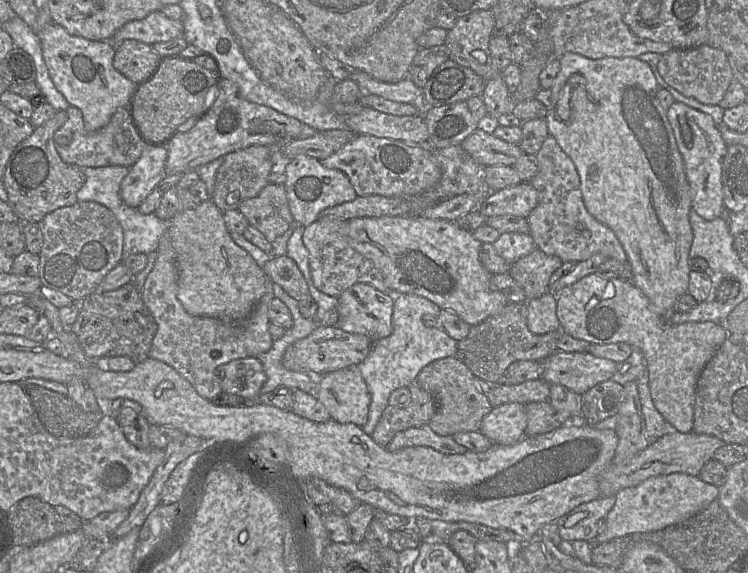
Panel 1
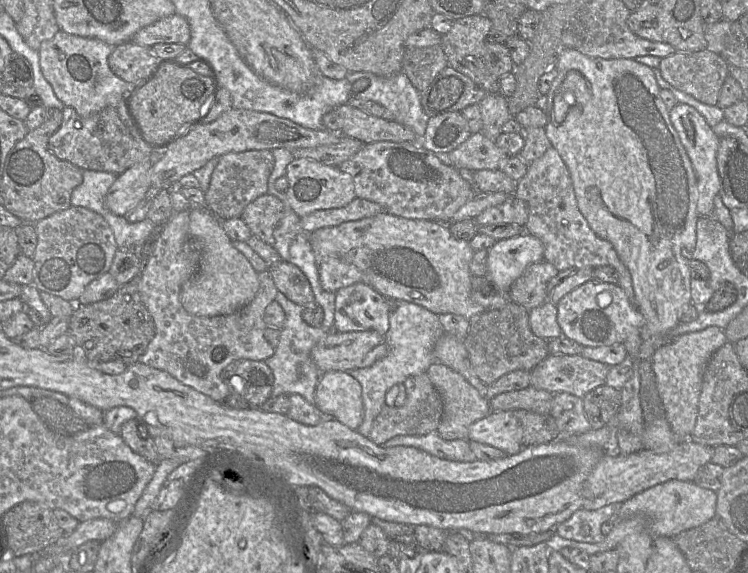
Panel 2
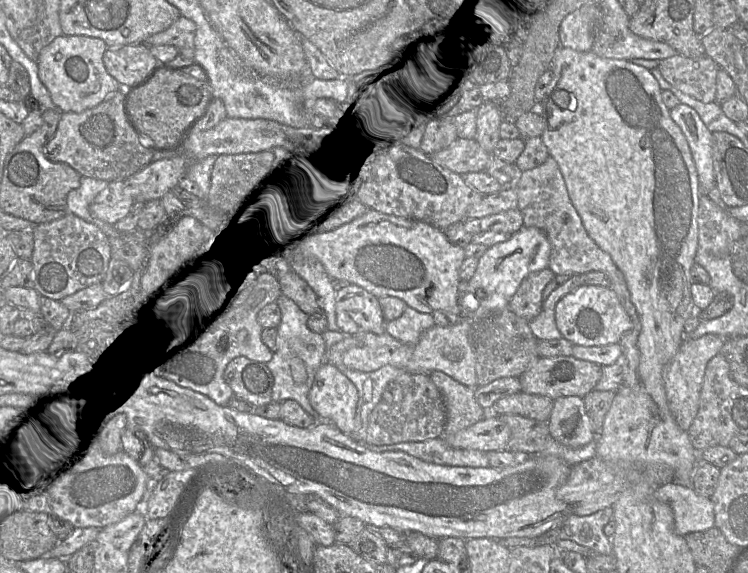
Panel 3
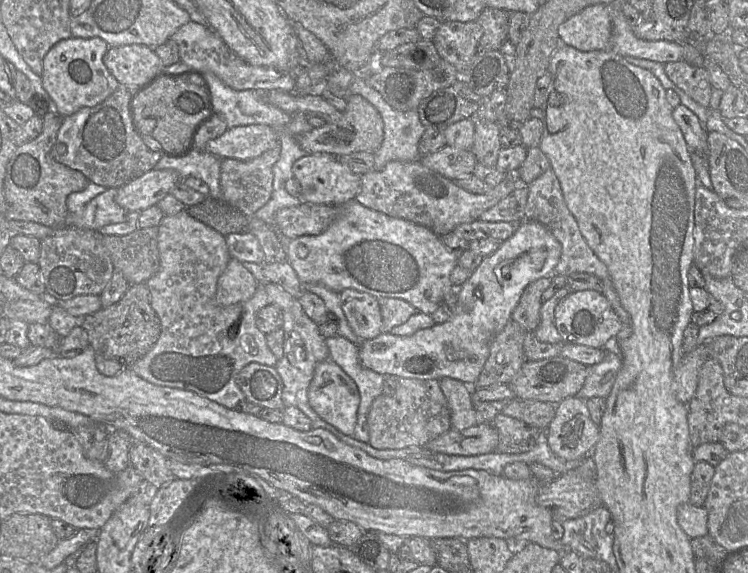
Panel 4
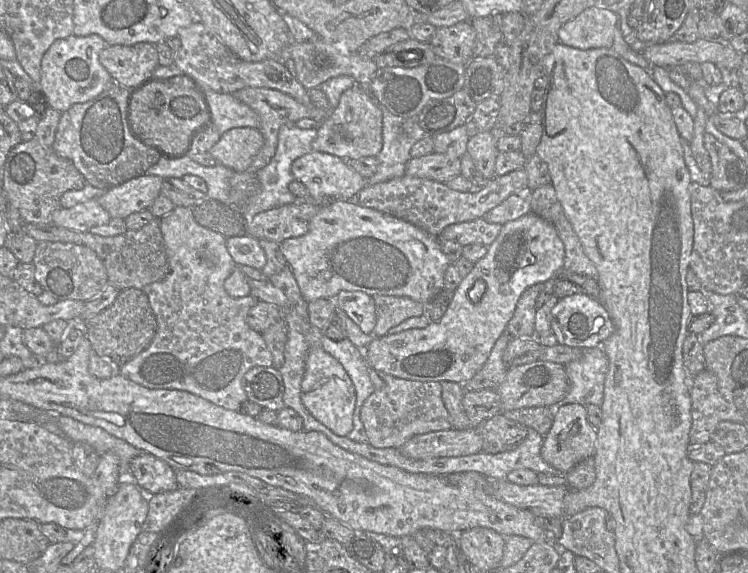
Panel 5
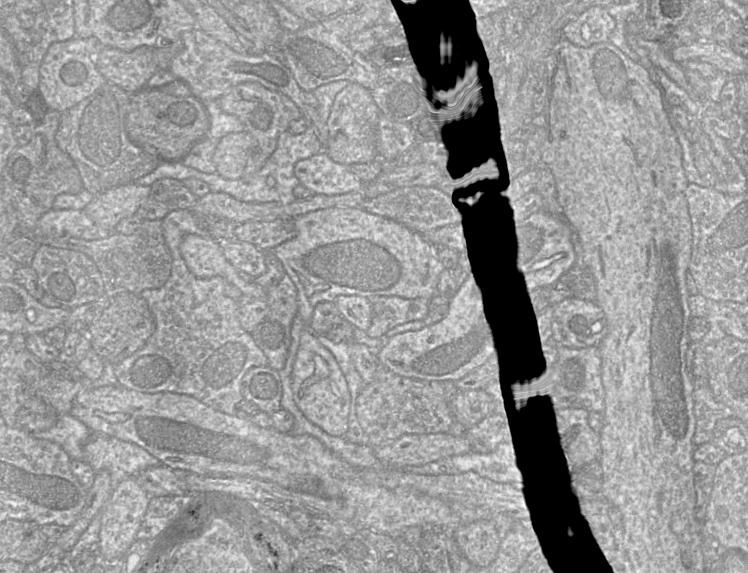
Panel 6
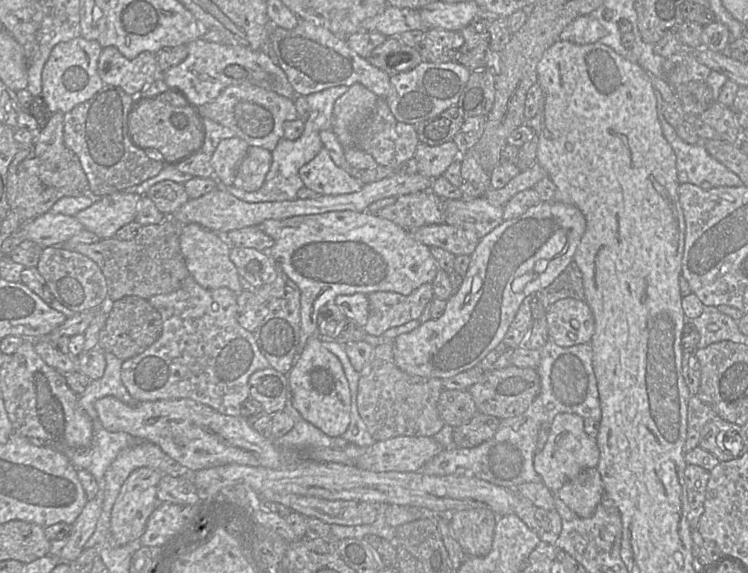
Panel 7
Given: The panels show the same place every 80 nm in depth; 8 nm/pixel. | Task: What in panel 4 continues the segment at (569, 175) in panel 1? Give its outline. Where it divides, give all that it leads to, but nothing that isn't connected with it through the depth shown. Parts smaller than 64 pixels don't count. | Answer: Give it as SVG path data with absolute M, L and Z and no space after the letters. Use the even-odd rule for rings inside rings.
M550 167L528 186L528 200L525 207L525 220L536 221L546 226L561 244L561 257L555 267L556 275L568 276L572 273L589 273L598 277L603 285L603 294L610 302L622 325L632 323L628 312L622 307L606 265L595 255L580 232L578 223L568 209L561 185Z

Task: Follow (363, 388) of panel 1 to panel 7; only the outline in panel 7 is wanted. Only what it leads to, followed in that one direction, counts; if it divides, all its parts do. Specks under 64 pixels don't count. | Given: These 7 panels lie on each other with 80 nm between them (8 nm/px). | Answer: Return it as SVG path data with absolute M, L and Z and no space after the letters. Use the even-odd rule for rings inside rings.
M321 336L310 338L287 374L292 405L303 418L330 437L341 437L351 421L351 392L340 360L324 345Z

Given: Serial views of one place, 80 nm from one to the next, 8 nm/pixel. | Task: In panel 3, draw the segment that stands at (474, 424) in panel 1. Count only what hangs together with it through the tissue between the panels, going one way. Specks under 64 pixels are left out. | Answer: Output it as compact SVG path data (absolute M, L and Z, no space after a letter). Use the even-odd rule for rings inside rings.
M441 371L431 372L430 377L446 400L447 421L443 436L455 434L484 419L484 409L475 399L474 388Z

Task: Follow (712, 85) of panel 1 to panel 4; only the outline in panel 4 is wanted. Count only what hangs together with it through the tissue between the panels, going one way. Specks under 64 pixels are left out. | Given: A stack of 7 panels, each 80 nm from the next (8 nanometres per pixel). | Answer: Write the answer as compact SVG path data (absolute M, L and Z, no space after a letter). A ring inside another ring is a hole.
M684 60L664 65L668 78L699 105L710 108L713 87L708 71L694 67Z

